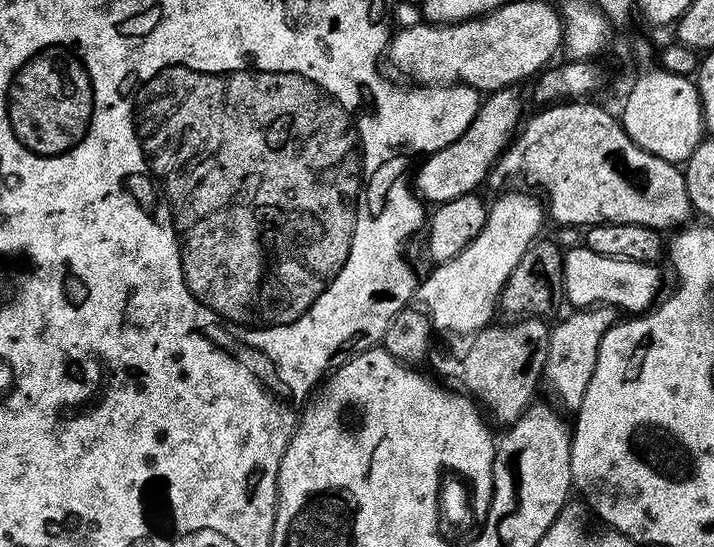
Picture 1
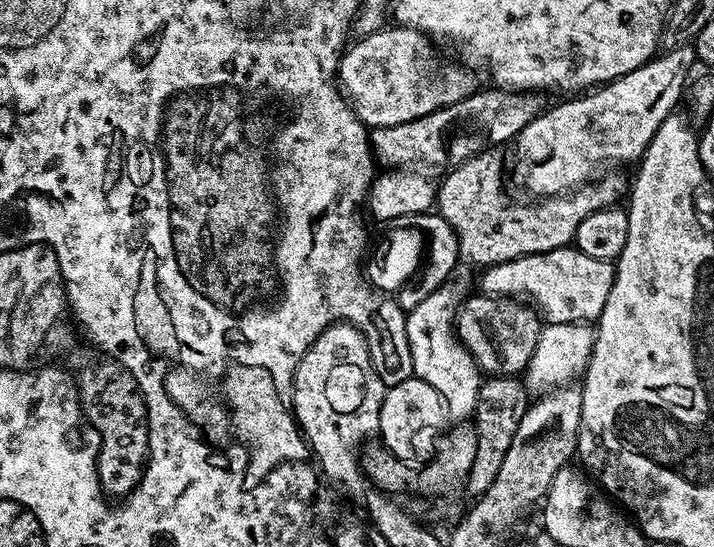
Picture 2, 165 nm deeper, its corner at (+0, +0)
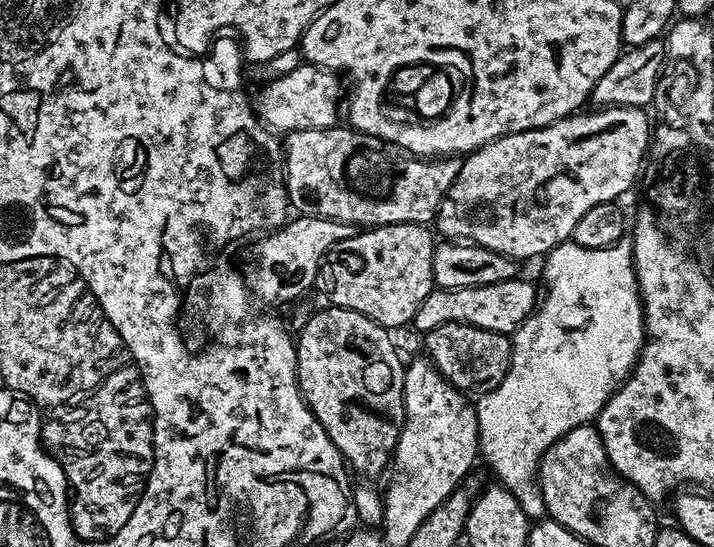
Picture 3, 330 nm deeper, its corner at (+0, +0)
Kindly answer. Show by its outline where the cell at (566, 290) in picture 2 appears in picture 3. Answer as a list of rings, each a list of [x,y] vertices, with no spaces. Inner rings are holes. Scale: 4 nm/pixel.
[[[523,278],[506,282],[490,282],[490,286],[462,286],[461,288],[433,287],[430,294],[418,306],[414,328],[420,334],[434,330],[434,326],[446,326],[446,322],[458,322],[478,326],[482,330],[494,330],[503,336],[515,334],[522,321],[534,310],[532,284]]]

